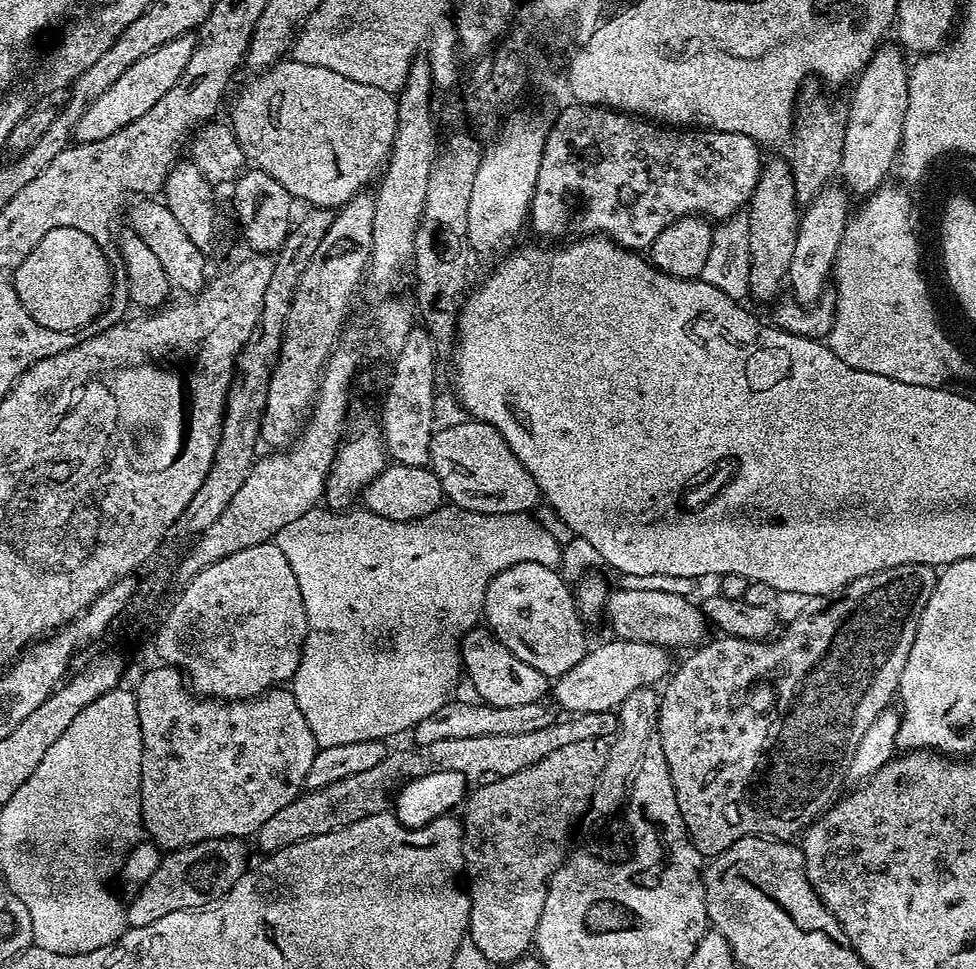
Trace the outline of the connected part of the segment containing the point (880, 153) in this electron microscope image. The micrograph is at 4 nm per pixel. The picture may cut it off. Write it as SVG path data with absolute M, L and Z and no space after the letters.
M880 46L872 55L872 61L864 65L864 71L855 77L856 89L852 101L847 101L848 119L842 146L839 175L844 175L843 187L849 193L857 192L867 197L885 183L888 171L893 171L904 139L904 115L908 105L909 65L904 65L905 53L899 47Z

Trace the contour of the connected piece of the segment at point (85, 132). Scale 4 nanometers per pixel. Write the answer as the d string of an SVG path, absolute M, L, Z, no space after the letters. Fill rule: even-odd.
M192 34L174 37L172 41L138 58L108 90L84 108L72 128L72 136L82 144L98 142L102 138L110 138L110 134L118 134L118 130L122 130L122 126L130 126L134 118L142 118L142 114L146 114L146 110L150 110L150 106L154 106L154 102L158 102L170 86L174 86L182 70L186 70L186 62L190 62L190 54L197 43L197 37Z

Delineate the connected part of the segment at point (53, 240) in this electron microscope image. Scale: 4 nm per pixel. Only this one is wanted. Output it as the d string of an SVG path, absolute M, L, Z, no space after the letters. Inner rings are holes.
M55 227L13 272L12 285L28 316L51 332L72 334L100 310L108 290L110 272L103 247L76 227Z

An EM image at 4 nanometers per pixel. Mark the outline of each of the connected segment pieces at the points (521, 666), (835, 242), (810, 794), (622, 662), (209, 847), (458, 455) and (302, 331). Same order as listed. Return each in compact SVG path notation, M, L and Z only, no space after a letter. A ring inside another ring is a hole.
M477 626L466 632L460 641L460 657L463 673L469 678L477 696L483 703L495 708L517 708L522 705L541 703L550 692L550 680L528 663L522 662L506 649L485 627Z
M827 186L806 205L808 213L805 211L799 217L797 242L786 279L787 287L792 287L791 299L795 303L811 306L825 295L824 287L827 284L829 287L830 277L836 266L836 255L844 237L844 228L850 219L848 199L849 193L843 187Z
M903 564L884 568L880 572L851 580L835 599L828 602L833 604L826 605L821 612L798 617L785 632L783 629L778 638L771 642L721 635L720 640L709 639L691 654L685 655L688 657L681 662L677 672L675 669L671 673L667 681L668 689L663 689L660 697L658 739L666 754L666 762L670 766L670 778L674 782L682 818L701 853L722 854L727 848L734 846L734 842L747 836L766 836L782 841L799 837L837 799L836 791L840 788L840 779L843 781L847 777L850 758L854 758L854 750L858 750L862 734L866 734L874 718L878 718L878 714L889 707L897 695L900 675L906 666L910 646L914 646L914 634L918 630L922 610L926 602L930 602L930 594L936 585L937 575L937 569L930 564Z
M608 638L605 644L593 647L571 670L559 676L554 684L554 696L556 692L557 702L568 714L619 709L621 702L630 698L634 690L659 685L659 680L669 675L668 656L665 649L653 644Z
M227 836L169 851L161 859L158 870L154 870L150 882L146 882L146 886L142 886L142 890L127 901L127 927L150 926L150 922L158 922L158 918L166 918L166 914L207 908L221 900L241 880L249 867L244 844L243 839Z
M464 418L461 424L452 424L449 428L441 427L436 430L432 433L429 458L432 473L438 478L445 497L458 508L481 512L484 515L518 514L531 513L532 507L538 502L541 503L540 487L534 482L530 470L526 470L526 466L518 462L506 438L502 438L502 434L498 434L498 430L494 430L494 426L486 422Z
M372 190L359 192L354 198L341 204L330 222L330 230L318 244L314 258L306 266L300 279L298 290L292 299L290 314L284 323L284 341L280 357L272 369L270 390L264 407L264 420L260 424L260 440L269 444L269 449L283 450L300 435L305 419L320 390L320 378L324 375L324 365L337 347L336 339L340 336L340 327L348 316L348 303L356 292L360 280L365 277L366 269L372 258L372 235L374 234L374 210L376 209L376 193Z

